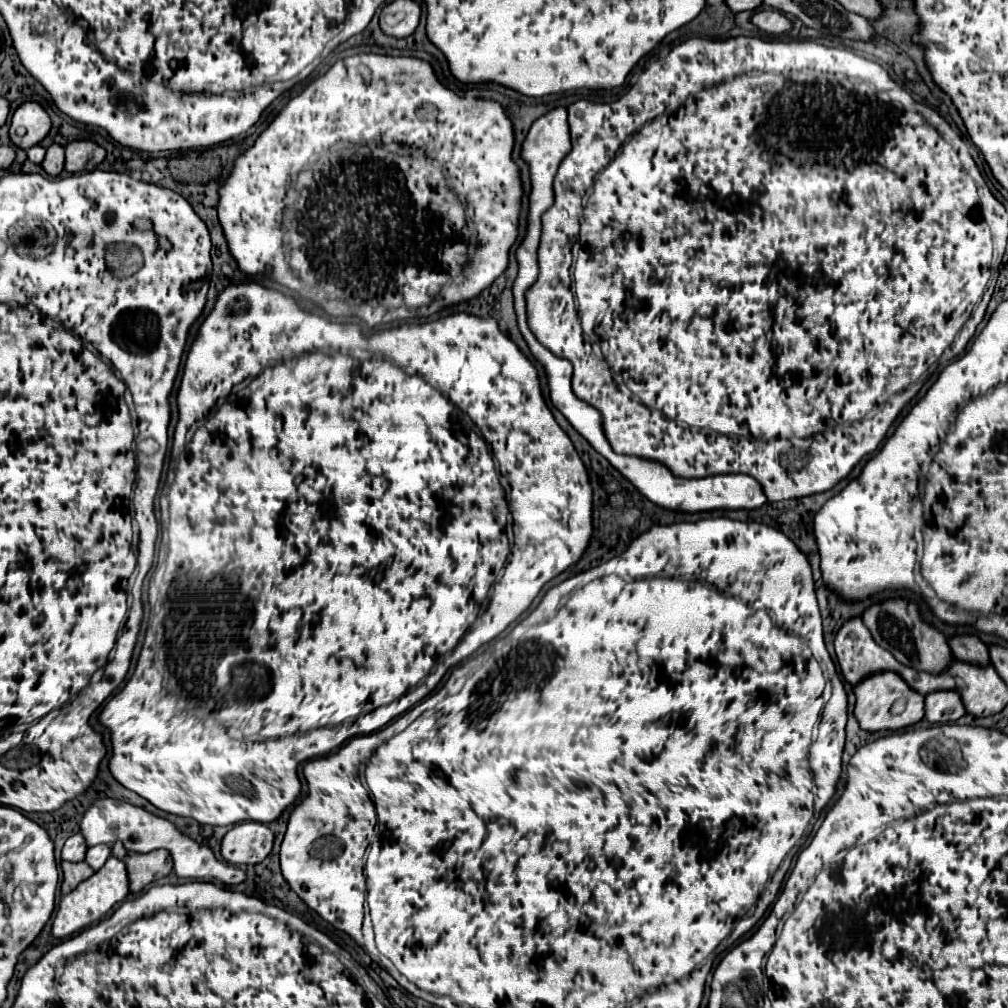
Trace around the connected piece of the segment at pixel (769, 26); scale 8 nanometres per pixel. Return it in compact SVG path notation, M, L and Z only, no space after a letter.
M760 9L752 15L750 21L766 33L786 33L792 29L790 19L782 11L776 11L776 9Z

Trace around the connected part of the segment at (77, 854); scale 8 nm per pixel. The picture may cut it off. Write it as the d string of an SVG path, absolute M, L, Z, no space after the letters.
M76 833L76 835L72 835L64 843L64 847L62 847L62 859L64 861L84 861L86 851L88 851L88 845L86 845L84 837L80 833Z

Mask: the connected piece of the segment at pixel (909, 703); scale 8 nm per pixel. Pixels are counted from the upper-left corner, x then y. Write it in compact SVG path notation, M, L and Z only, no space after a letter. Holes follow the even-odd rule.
M878 671L872 675L866 675L856 687L856 709L854 717L858 719L860 727L864 731L882 731L882 729L902 729L912 723L918 723L924 717L924 695L918 693L916 689L910 691L910 685L902 681L902 677L894 671ZM896 701L906 701L904 711L899 714L892 714L891 708Z

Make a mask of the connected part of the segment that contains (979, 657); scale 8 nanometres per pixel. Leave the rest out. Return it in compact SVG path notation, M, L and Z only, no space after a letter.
M954 635L948 639L948 645L954 653L954 657L960 657L962 661L976 663L976 665L986 665L990 663L988 657L988 647L972 635Z

